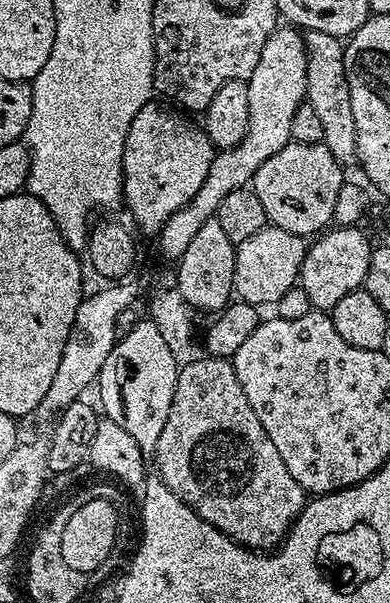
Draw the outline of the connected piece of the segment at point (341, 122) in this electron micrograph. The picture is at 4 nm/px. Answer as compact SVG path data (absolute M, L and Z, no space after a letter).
M321 32L303 33L304 49L308 51L308 74L304 95L306 103L322 121L322 143L341 166L356 160L354 114L350 110L350 86L344 73L344 44L337 37Z

